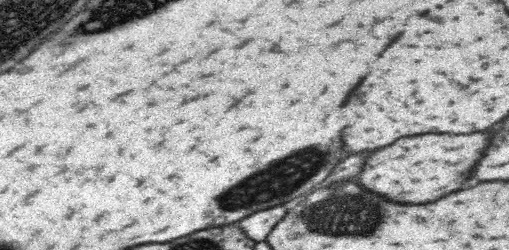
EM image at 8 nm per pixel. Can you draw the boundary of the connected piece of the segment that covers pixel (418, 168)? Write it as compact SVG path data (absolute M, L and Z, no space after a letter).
M471 133L471 135L417 135L403 137L395 143L375 151L367 157L363 171L359 173L359 183L369 193L381 195L387 201L403 205L421 205L431 203L451 191L459 191L467 181L469 171L481 159L489 135Z

